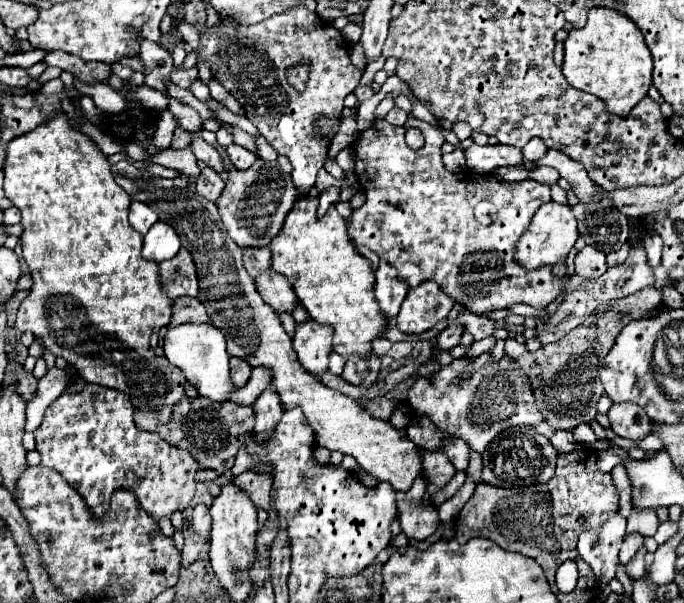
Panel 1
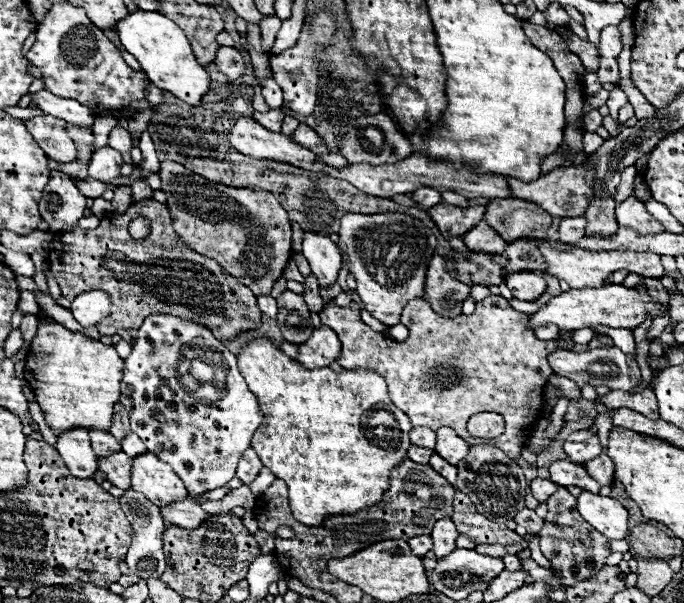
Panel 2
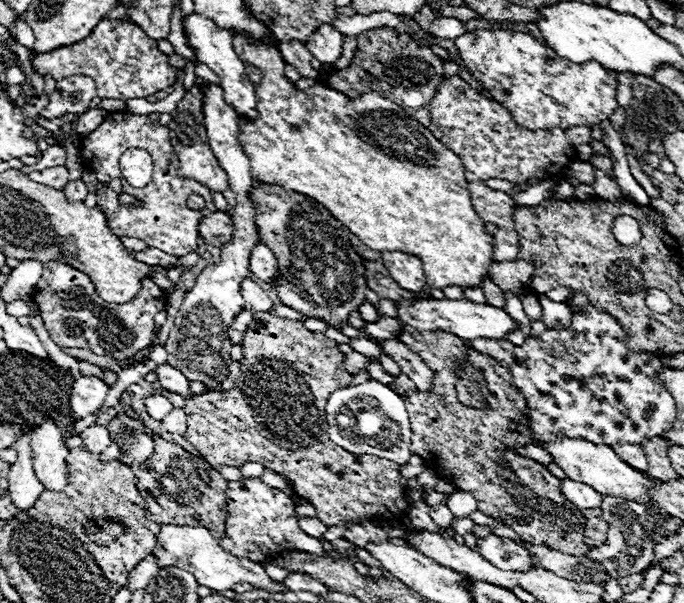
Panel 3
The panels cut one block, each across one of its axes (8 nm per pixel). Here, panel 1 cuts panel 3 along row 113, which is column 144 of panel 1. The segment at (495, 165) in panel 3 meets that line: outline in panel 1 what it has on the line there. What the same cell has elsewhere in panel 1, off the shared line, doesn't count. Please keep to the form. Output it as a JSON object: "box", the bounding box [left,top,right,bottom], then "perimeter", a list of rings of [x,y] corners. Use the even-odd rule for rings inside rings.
{"box":[34,384,198,520],"perimeter":[[[86,384],[84,390],[78,394],[64,392],[56,402],[46,408],[44,420],[34,432],[36,450],[42,456],[42,466],[48,466],[62,474],[64,480],[82,494],[88,508],[96,516],[102,516],[108,510],[110,494],[116,488],[130,488],[136,494],[140,506],[150,516],[154,516],[154,520],[158,520],[160,516],[170,516],[174,510],[184,510],[190,504],[196,490],[194,476],[198,470],[198,462],[186,450],[174,448],[164,442],[158,434],[138,430],[132,422],[132,412],[134,406],[130,404],[128,396],[114,388]]]}

